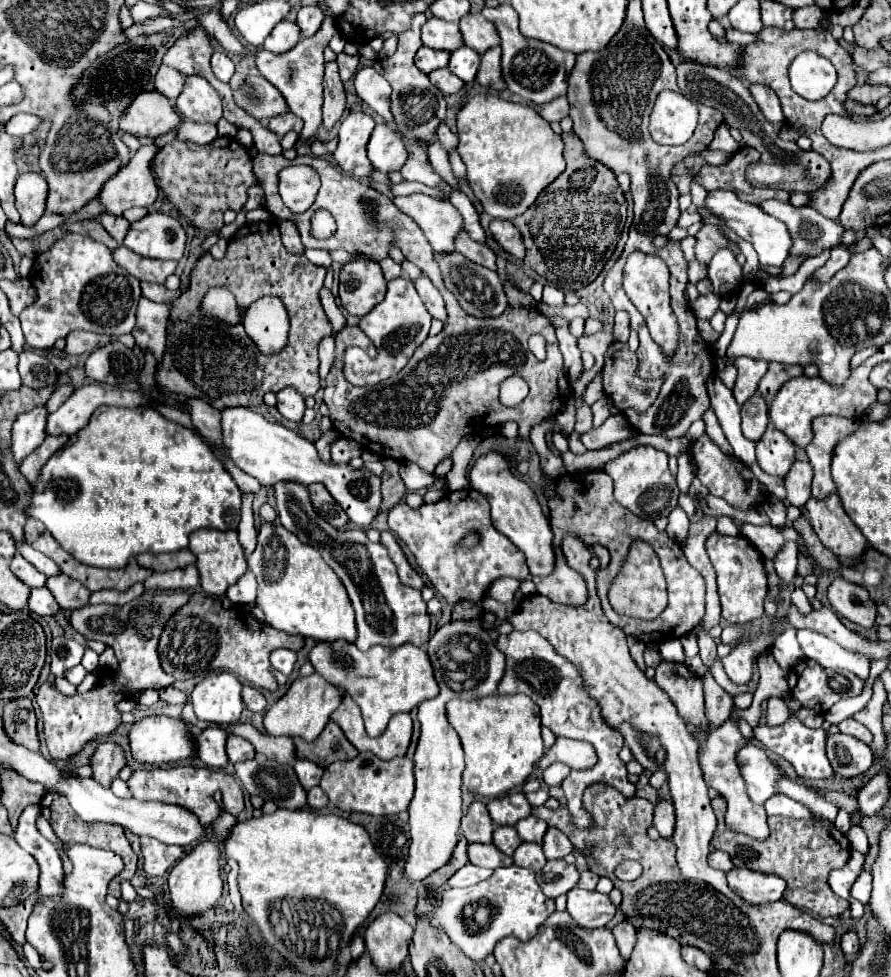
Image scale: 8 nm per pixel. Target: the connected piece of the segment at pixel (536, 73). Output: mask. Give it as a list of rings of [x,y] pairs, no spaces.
[[[500,4],[496,8],[482,8],[482,16],[488,18],[502,38],[502,74],[508,84],[508,90],[520,96],[524,102],[548,104],[554,98],[566,96],[566,78],[574,68],[576,54],[564,52],[552,44],[540,40],[528,40],[518,30],[518,14],[510,4]]]

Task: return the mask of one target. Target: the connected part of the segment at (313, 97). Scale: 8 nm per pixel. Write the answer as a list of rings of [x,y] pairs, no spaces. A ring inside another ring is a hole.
[[[320,4],[320,8],[326,16],[326,24],[322,24],[322,28],[314,36],[300,40],[292,50],[288,50],[284,54],[270,54],[268,50],[260,50],[256,54],[256,64],[258,64],[258,70],[262,72],[262,76],[280,90],[280,94],[284,96],[290,112],[296,114],[298,118],[302,118],[302,122],[304,122],[302,138],[312,138],[322,124],[322,120],[320,120],[322,76],[324,76],[324,56],[322,56],[322,52],[328,46],[330,38],[338,32],[336,14],[332,14],[324,4]]]

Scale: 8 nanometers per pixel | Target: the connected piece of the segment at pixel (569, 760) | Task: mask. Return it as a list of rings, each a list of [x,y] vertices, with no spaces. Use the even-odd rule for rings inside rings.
[[[556,738],[554,746],[544,752],[538,766],[544,770],[552,762],[564,762],[574,770],[584,770],[584,768],[592,768],[592,764],[596,764],[596,752],[588,742]]]

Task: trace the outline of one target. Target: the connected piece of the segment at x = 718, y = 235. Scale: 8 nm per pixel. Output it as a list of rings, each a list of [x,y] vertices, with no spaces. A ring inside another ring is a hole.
[[[704,224],[702,230],[696,234],[696,238],[698,238],[698,242],[696,242],[696,258],[700,262],[708,264],[718,248],[732,248],[738,254],[736,244],[726,240],[726,236],[718,228],[714,228],[710,224]]]

